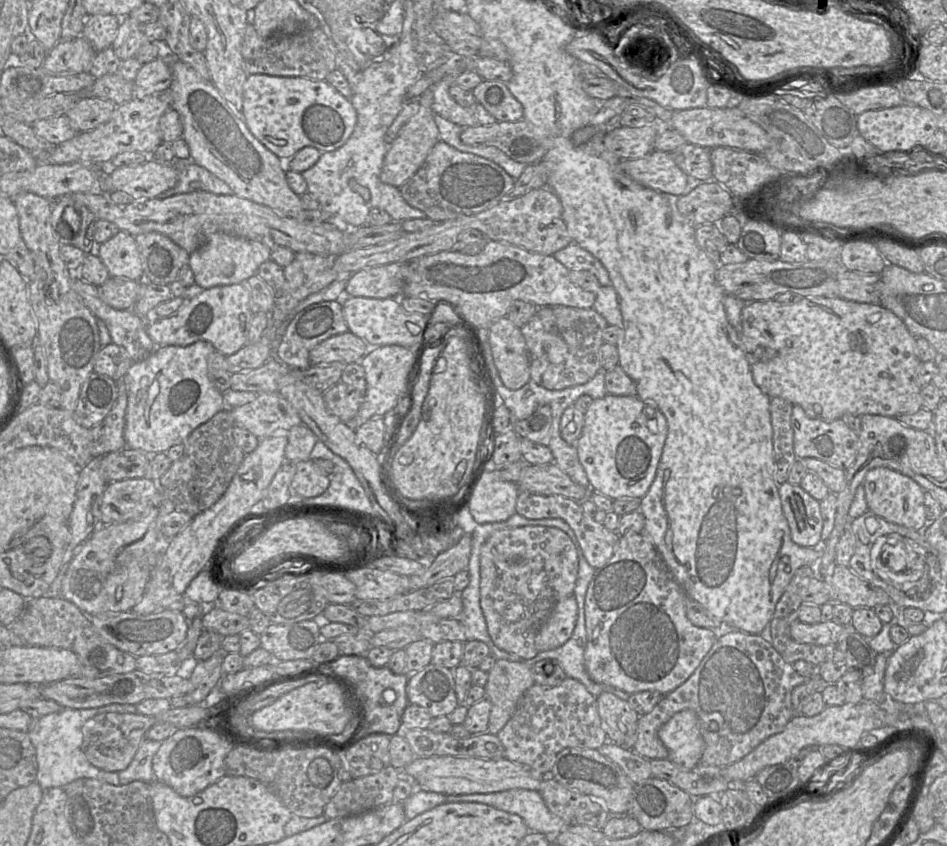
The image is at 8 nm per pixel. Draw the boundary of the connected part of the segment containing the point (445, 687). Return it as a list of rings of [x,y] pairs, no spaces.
[[[429,664],[408,678],[409,703],[426,709],[432,717],[447,716],[458,706],[453,670]]]

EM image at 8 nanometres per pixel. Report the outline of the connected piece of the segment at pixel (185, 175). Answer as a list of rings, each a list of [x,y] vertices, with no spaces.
[[[174,159],[173,162],[175,162],[175,166],[178,169],[178,182],[173,188],[159,194],[157,198],[165,199],[196,190],[216,195],[234,194],[233,190],[223,180],[192,160]]]

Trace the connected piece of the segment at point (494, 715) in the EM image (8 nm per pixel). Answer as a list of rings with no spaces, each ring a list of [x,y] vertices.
[[[496,660],[488,671],[488,679],[484,685],[485,697],[491,703],[487,731],[496,735],[511,718],[524,692],[534,684],[530,667],[522,661]]]

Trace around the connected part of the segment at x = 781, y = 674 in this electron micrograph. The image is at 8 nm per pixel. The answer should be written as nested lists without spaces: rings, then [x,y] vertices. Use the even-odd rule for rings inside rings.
[[[730,631],[717,638],[683,684],[663,695],[652,711],[639,716],[637,740],[632,750],[649,760],[668,758],[668,750],[659,739],[658,730],[677,712],[690,709],[699,718],[705,742],[699,764],[728,766],[785,728],[794,716],[792,690],[809,678],[799,674],[761,635]]]

